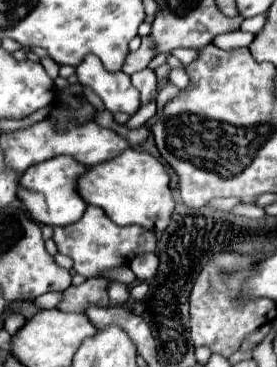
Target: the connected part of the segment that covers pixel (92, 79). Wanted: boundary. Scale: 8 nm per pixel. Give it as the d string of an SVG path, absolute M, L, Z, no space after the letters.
M87 55L79 65L77 65L77 77L81 85L89 85L105 103L105 109L115 113L115 111L125 111L133 115L141 101L137 89L133 89L131 78L123 71L109 73L101 65L99 57Z

